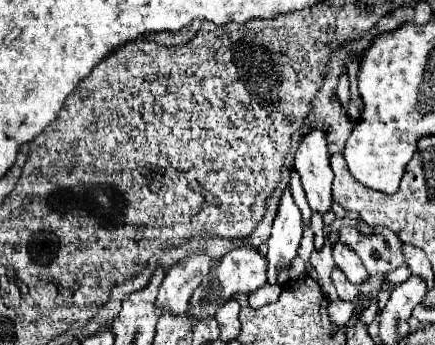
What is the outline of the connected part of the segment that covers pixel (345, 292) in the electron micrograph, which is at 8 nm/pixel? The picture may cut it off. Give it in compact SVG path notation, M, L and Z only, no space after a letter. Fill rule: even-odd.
M333 269L331 279L333 279L333 285L335 285L335 289L337 289L339 299L343 299L343 301L351 301L351 303L357 303L357 299L359 299L359 289L353 287L353 285L347 281L347 277L343 275L343 271Z

